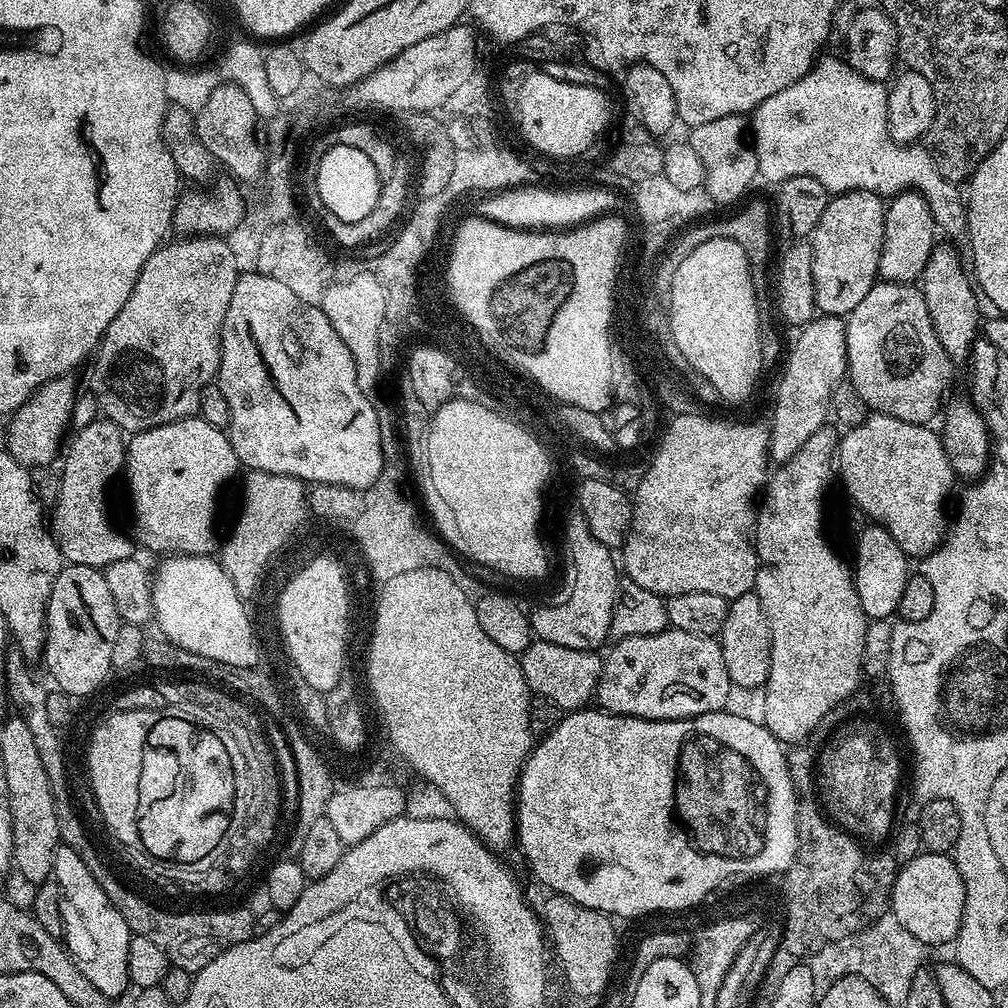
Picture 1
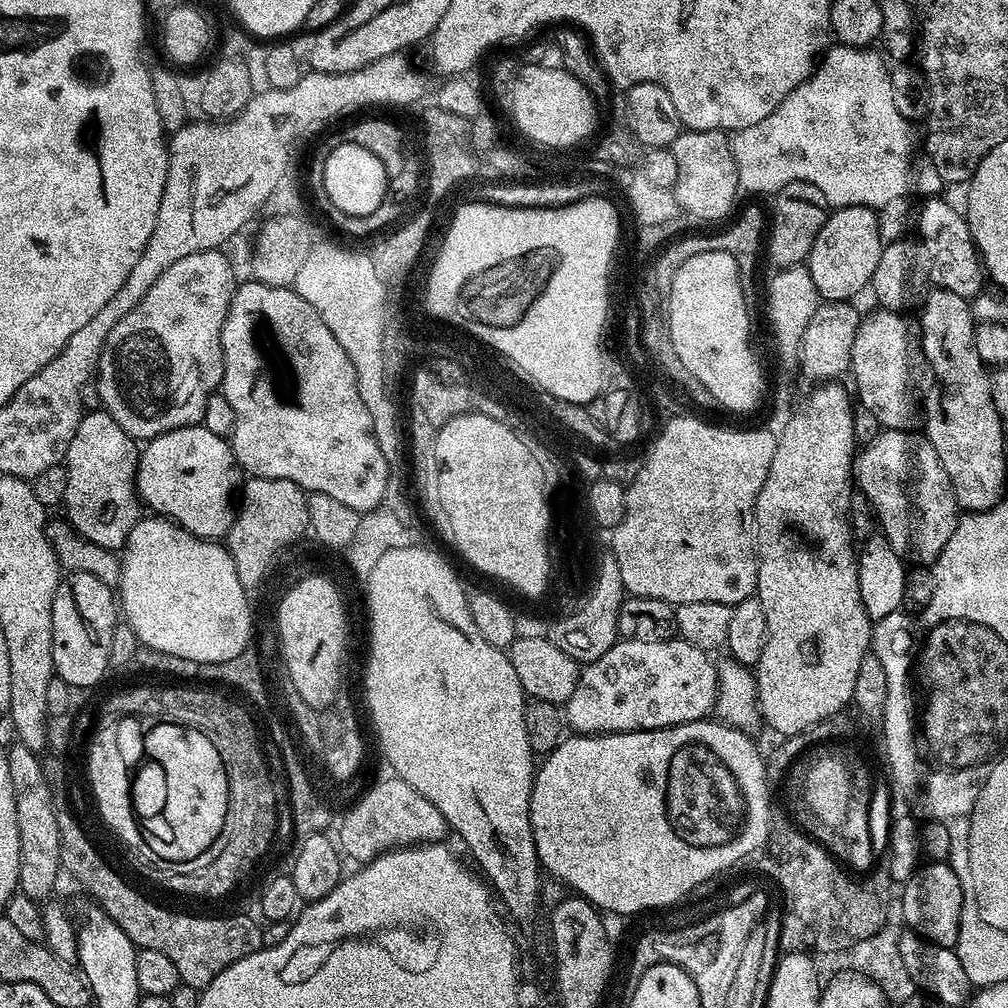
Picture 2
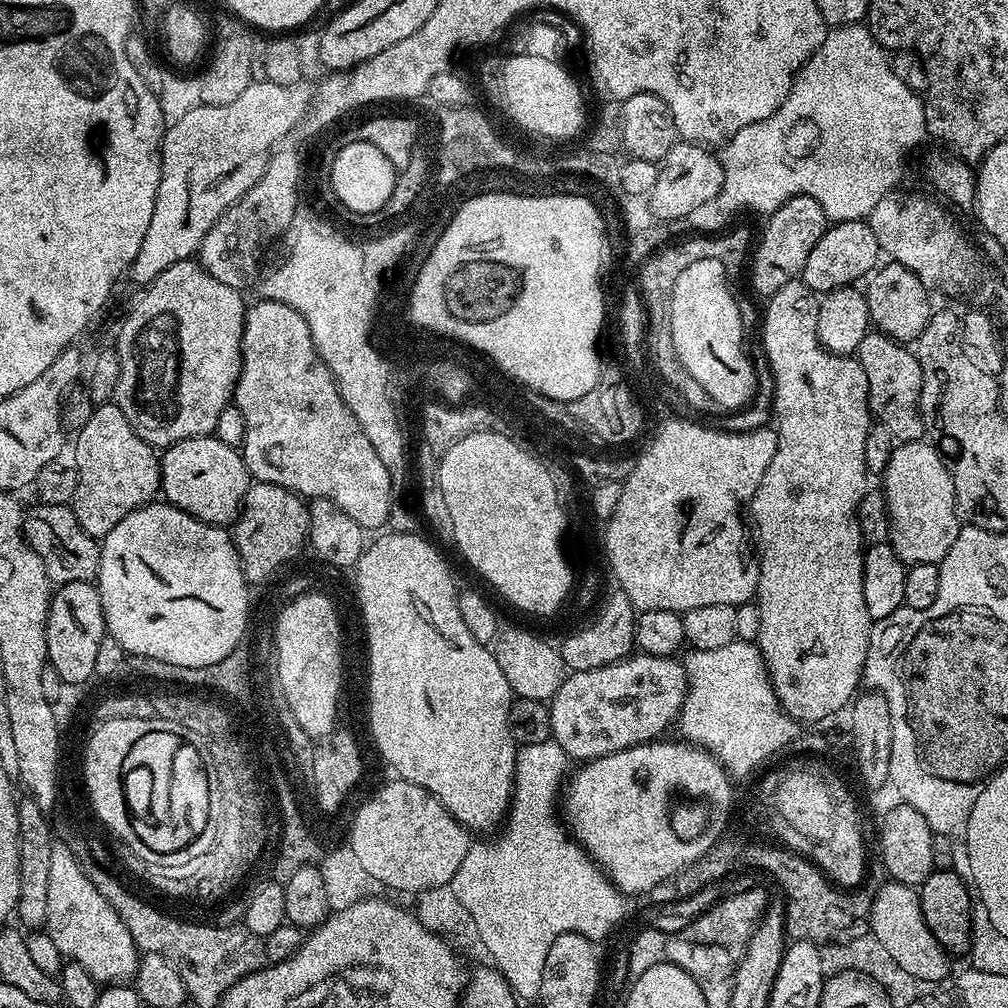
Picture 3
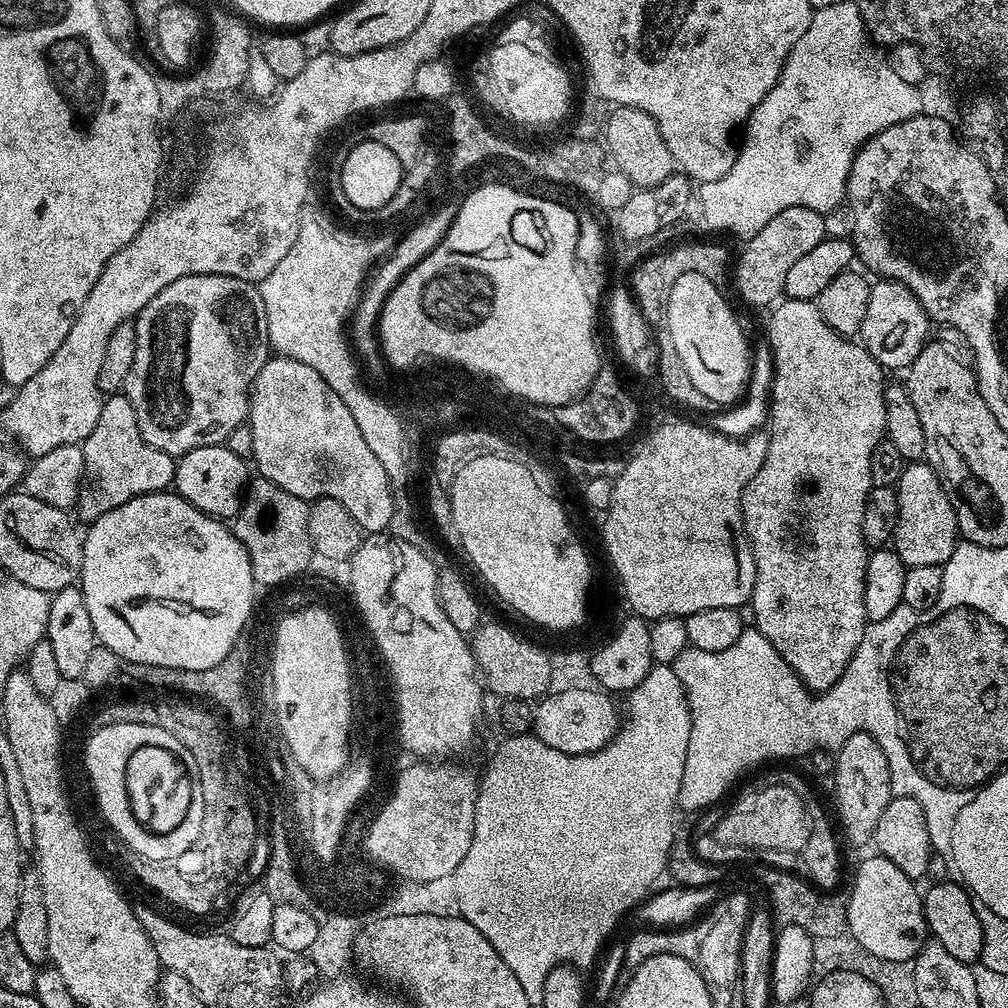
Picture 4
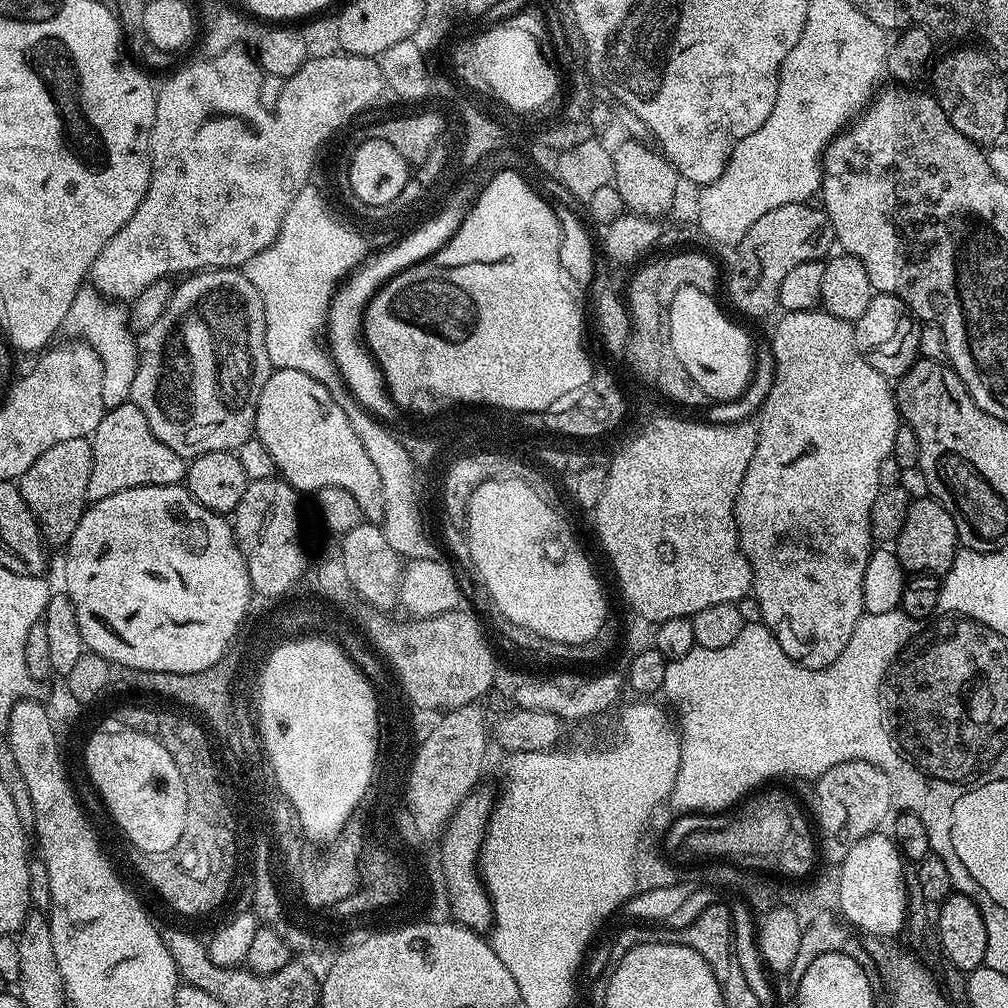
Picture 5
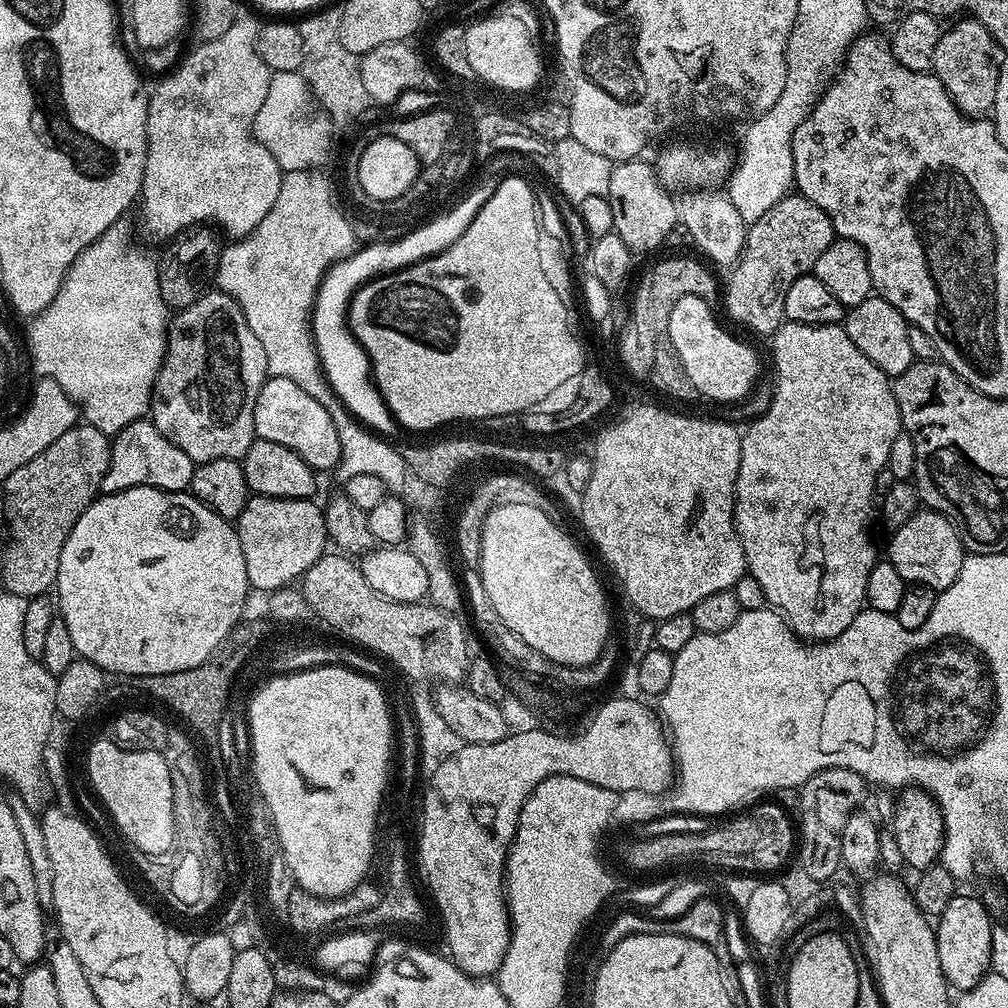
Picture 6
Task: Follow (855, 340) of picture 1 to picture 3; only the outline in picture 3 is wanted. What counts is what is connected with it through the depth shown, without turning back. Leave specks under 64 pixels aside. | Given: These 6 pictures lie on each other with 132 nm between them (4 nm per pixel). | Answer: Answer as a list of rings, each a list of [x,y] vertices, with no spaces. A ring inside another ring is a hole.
[[[872,330],[862,338],[858,359],[862,370],[866,370],[868,411],[872,413],[875,423],[886,426],[893,441],[924,440],[924,415],[920,413],[922,366],[915,351],[899,340],[891,340],[884,333]]]

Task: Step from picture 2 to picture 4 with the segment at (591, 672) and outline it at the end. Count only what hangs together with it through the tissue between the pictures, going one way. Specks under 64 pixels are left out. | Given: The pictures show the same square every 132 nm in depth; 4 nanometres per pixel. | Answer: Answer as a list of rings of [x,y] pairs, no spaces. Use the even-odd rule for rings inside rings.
[[[596,688],[562,690],[545,695],[534,708],[534,735],[546,742],[546,746],[562,750],[562,754],[577,756],[602,750],[615,738],[622,723],[621,709],[619,712],[612,700],[615,699],[609,693]]]

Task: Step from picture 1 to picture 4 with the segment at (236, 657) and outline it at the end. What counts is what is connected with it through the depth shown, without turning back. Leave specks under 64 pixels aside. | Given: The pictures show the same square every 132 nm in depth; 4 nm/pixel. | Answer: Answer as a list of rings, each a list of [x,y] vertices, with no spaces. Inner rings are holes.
[[[175,490],[151,492],[130,498],[114,510],[102,514],[102,518],[91,521],[83,533],[82,570],[78,587],[86,598],[86,610],[90,613],[90,622],[94,622],[94,634],[103,647],[114,650],[116,657],[130,663],[148,663],[150,666],[181,668],[182,670],[206,670],[218,665],[229,654],[239,637],[240,631],[253,619],[252,606],[255,601],[255,584],[252,578],[252,563],[246,546],[236,537],[235,531],[225,521],[215,520],[202,510],[190,506]]]

